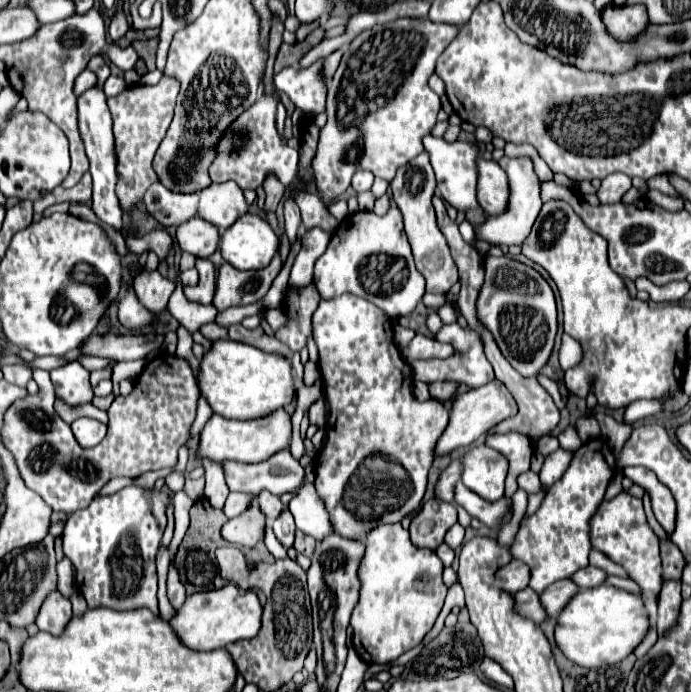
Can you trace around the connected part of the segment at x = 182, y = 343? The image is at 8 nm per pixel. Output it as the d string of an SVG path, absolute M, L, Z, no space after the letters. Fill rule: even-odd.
M179 326L179 330L177 330L177 336L179 336L179 342L177 342L177 358L181 356L183 360L187 360L189 362L189 366L191 366L191 370L193 370L193 376L195 378L199 378L199 360L193 356L193 338L189 336L189 332L183 328L183 326Z

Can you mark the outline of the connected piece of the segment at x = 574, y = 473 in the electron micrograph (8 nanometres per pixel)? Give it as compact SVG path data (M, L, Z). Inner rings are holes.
M595 438L585 442L577 452L559 482L555 482L547 496L543 498L541 508L527 520L521 522L517 538L509 552L513 558L527 562L531 568L529 588L543 594L547 586L553 582L571 578L577 570L587 566L587 556L591 550L589 540L589 524L599 504L603 502L603 494L615 474L615 456L609 444L603 438Z

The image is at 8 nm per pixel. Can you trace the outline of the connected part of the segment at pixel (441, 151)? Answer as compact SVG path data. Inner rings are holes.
M429 134L429 138L425 138L425 150L431 156L431 166L437 176L437 188L439 188L443 200L447 200L459 212L465 212L467 222L471 222L473 228L481 226L487 220L487 212L477 202L477 178L479 178L477 158L481 154L477 142L467 142L467 140L447 142L445 138L437 138L437 136Z

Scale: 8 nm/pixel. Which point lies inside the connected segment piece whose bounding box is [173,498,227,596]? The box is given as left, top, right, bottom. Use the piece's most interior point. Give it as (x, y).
(195, 561)

